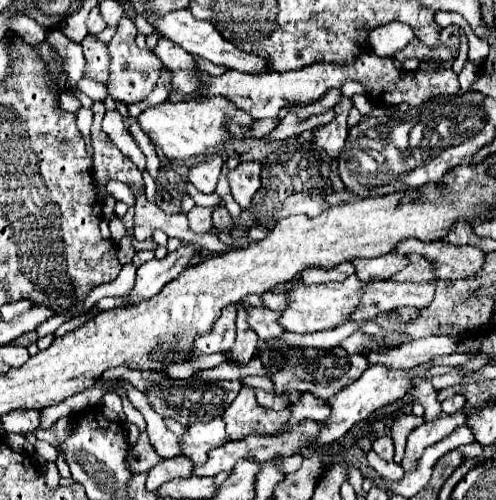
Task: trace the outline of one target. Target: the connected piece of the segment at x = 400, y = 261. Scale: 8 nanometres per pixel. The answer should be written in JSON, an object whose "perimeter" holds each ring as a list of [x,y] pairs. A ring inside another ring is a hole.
{"perimeter":[[[387,253],[387,255],[381,255],[381,257],[373,257],[373,259],[355,259],[353,265],[357,269],[357,277],[363,279],[363,281],[389,279],[391,275],[399,273],[407,265],[407,257]]]}

